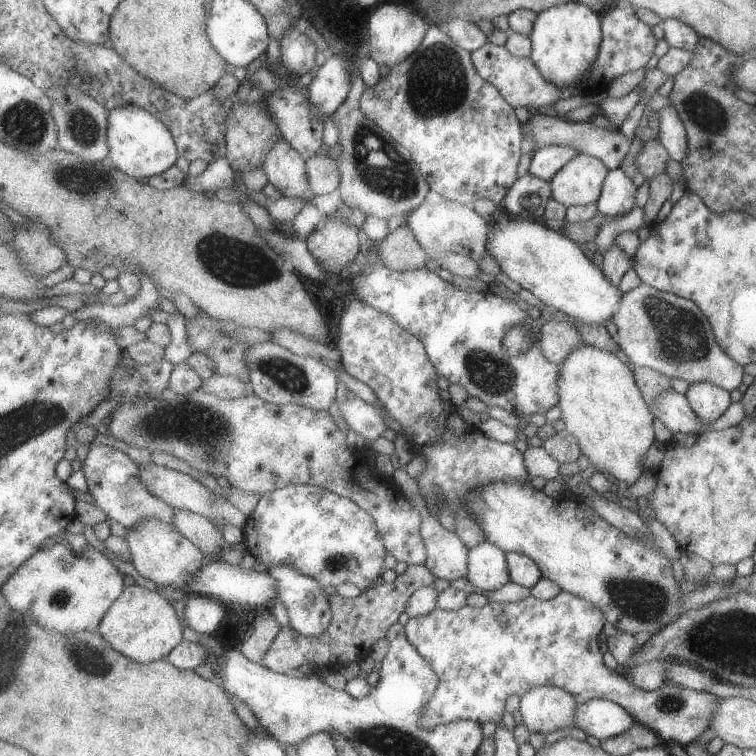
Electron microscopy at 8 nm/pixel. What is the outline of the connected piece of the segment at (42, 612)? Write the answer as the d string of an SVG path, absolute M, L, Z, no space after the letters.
M62 541L49 549L42 549L4 586L10 604L16 610L32 614L48 630L66 634L92 631L98 633L114 603L128 588L126 575L114 566L105 551L87 544L76 552L70 542Z

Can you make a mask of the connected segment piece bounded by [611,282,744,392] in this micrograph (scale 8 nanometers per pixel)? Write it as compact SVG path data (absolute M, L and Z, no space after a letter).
M640 283L622 295L620 304L611 319L617 327L616 342L621 355L632 367L646 367L671 379L682 379L688 384L707 382L732 392L742 384L744 367L732 360L723 348L720 348L712 325L702 314L702 310L692 304L692 300L676 294L662 292L648 283Z

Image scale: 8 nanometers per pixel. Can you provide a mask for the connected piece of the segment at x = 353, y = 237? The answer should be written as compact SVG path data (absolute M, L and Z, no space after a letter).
M336 214L327 216L320 229L310 238L310 250L328 270L339 273L348 268L356 258L360 230L348 220L340 220Z

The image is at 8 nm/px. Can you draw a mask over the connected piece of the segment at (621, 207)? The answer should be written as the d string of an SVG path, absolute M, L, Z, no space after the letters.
M622 169L609 170L596 206L606 216L624 216L636 208L637 190Z

